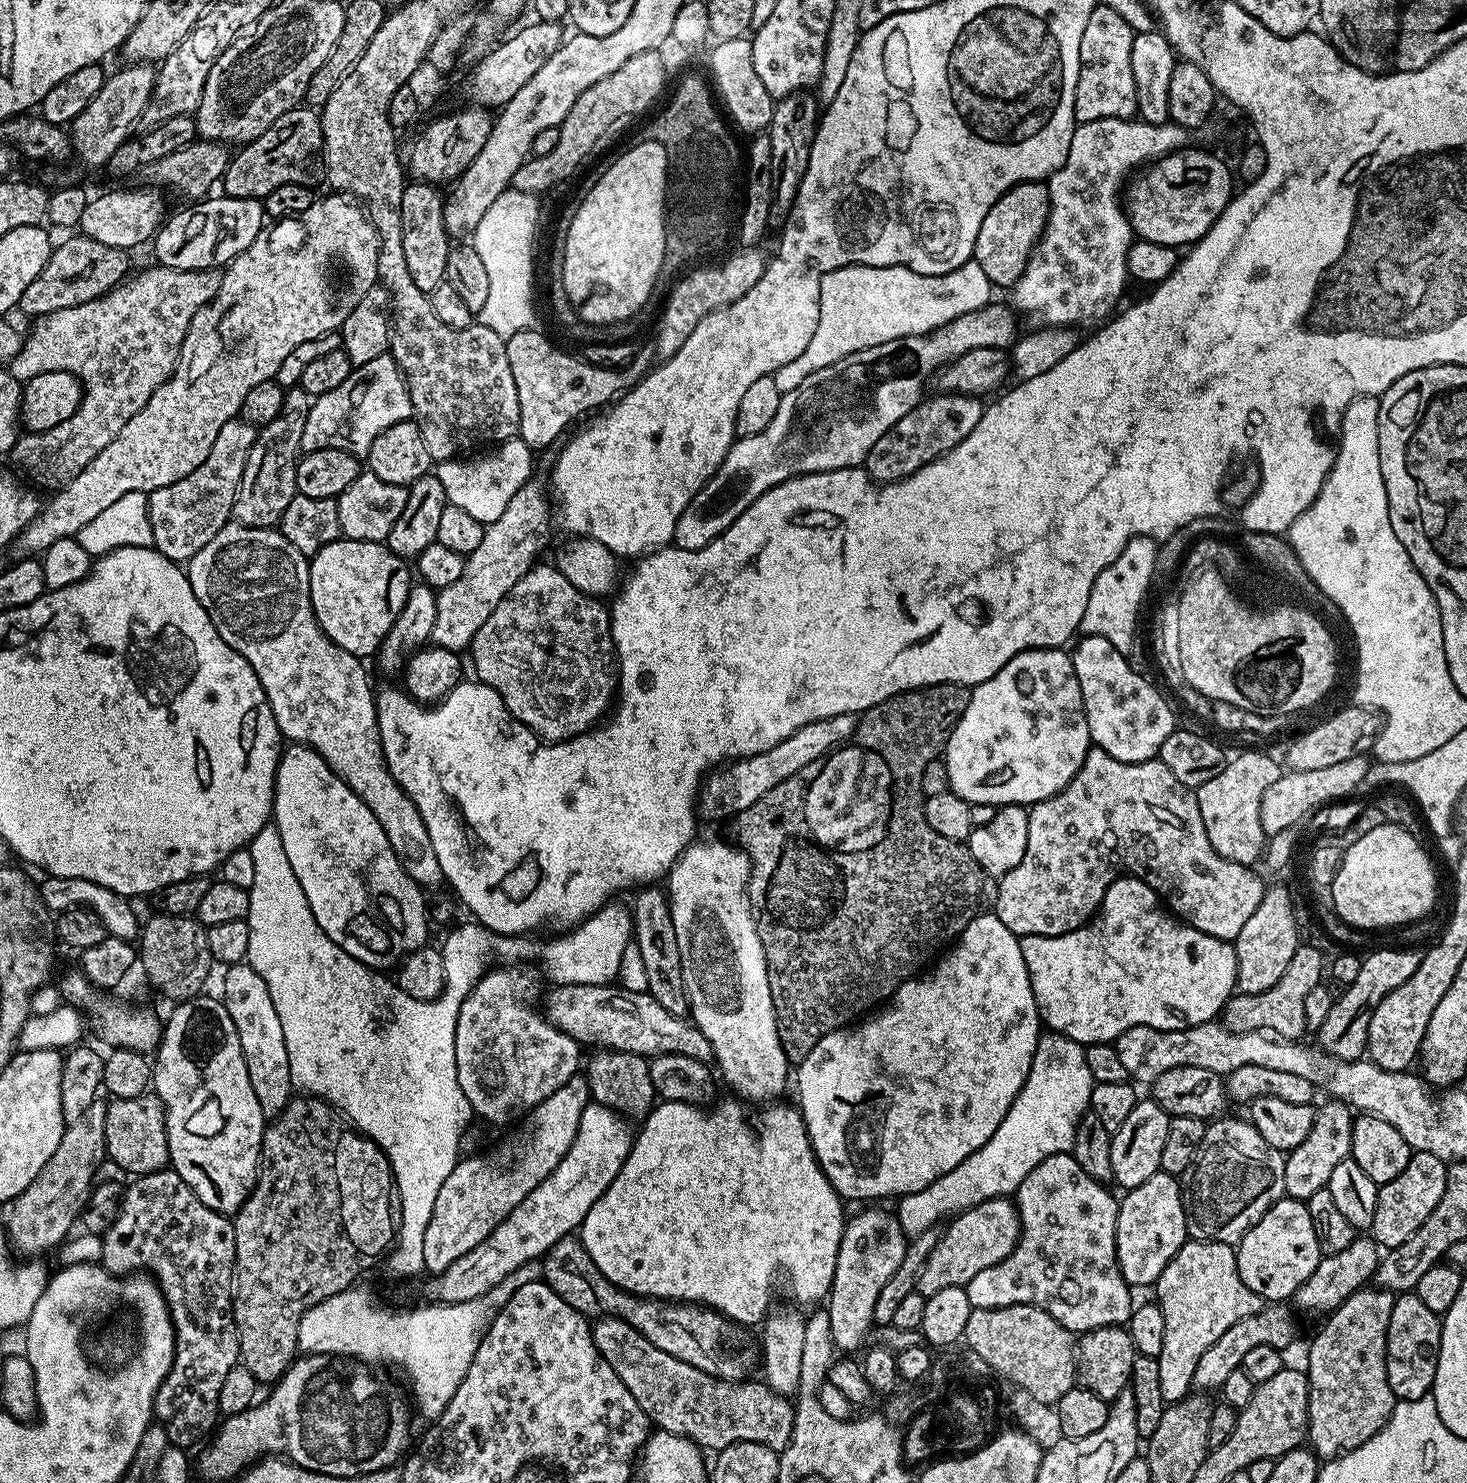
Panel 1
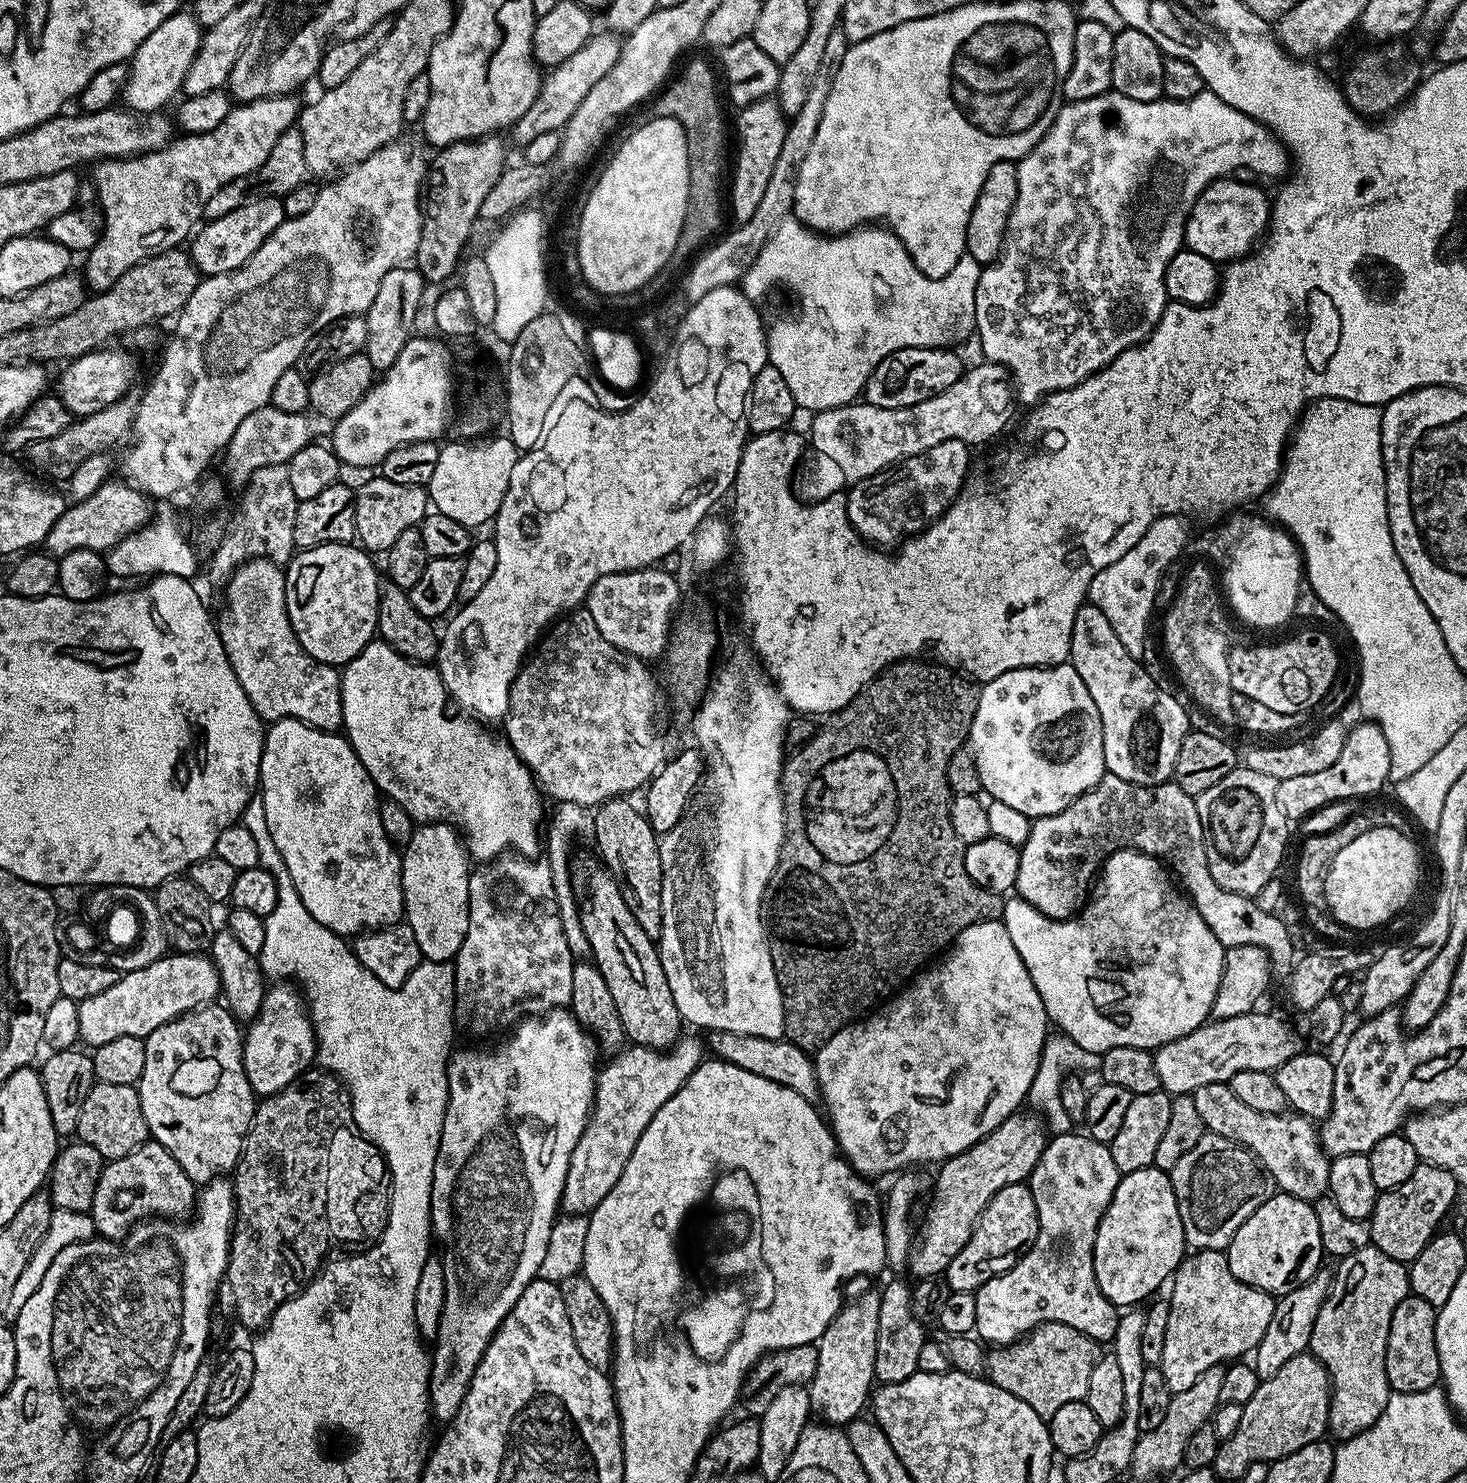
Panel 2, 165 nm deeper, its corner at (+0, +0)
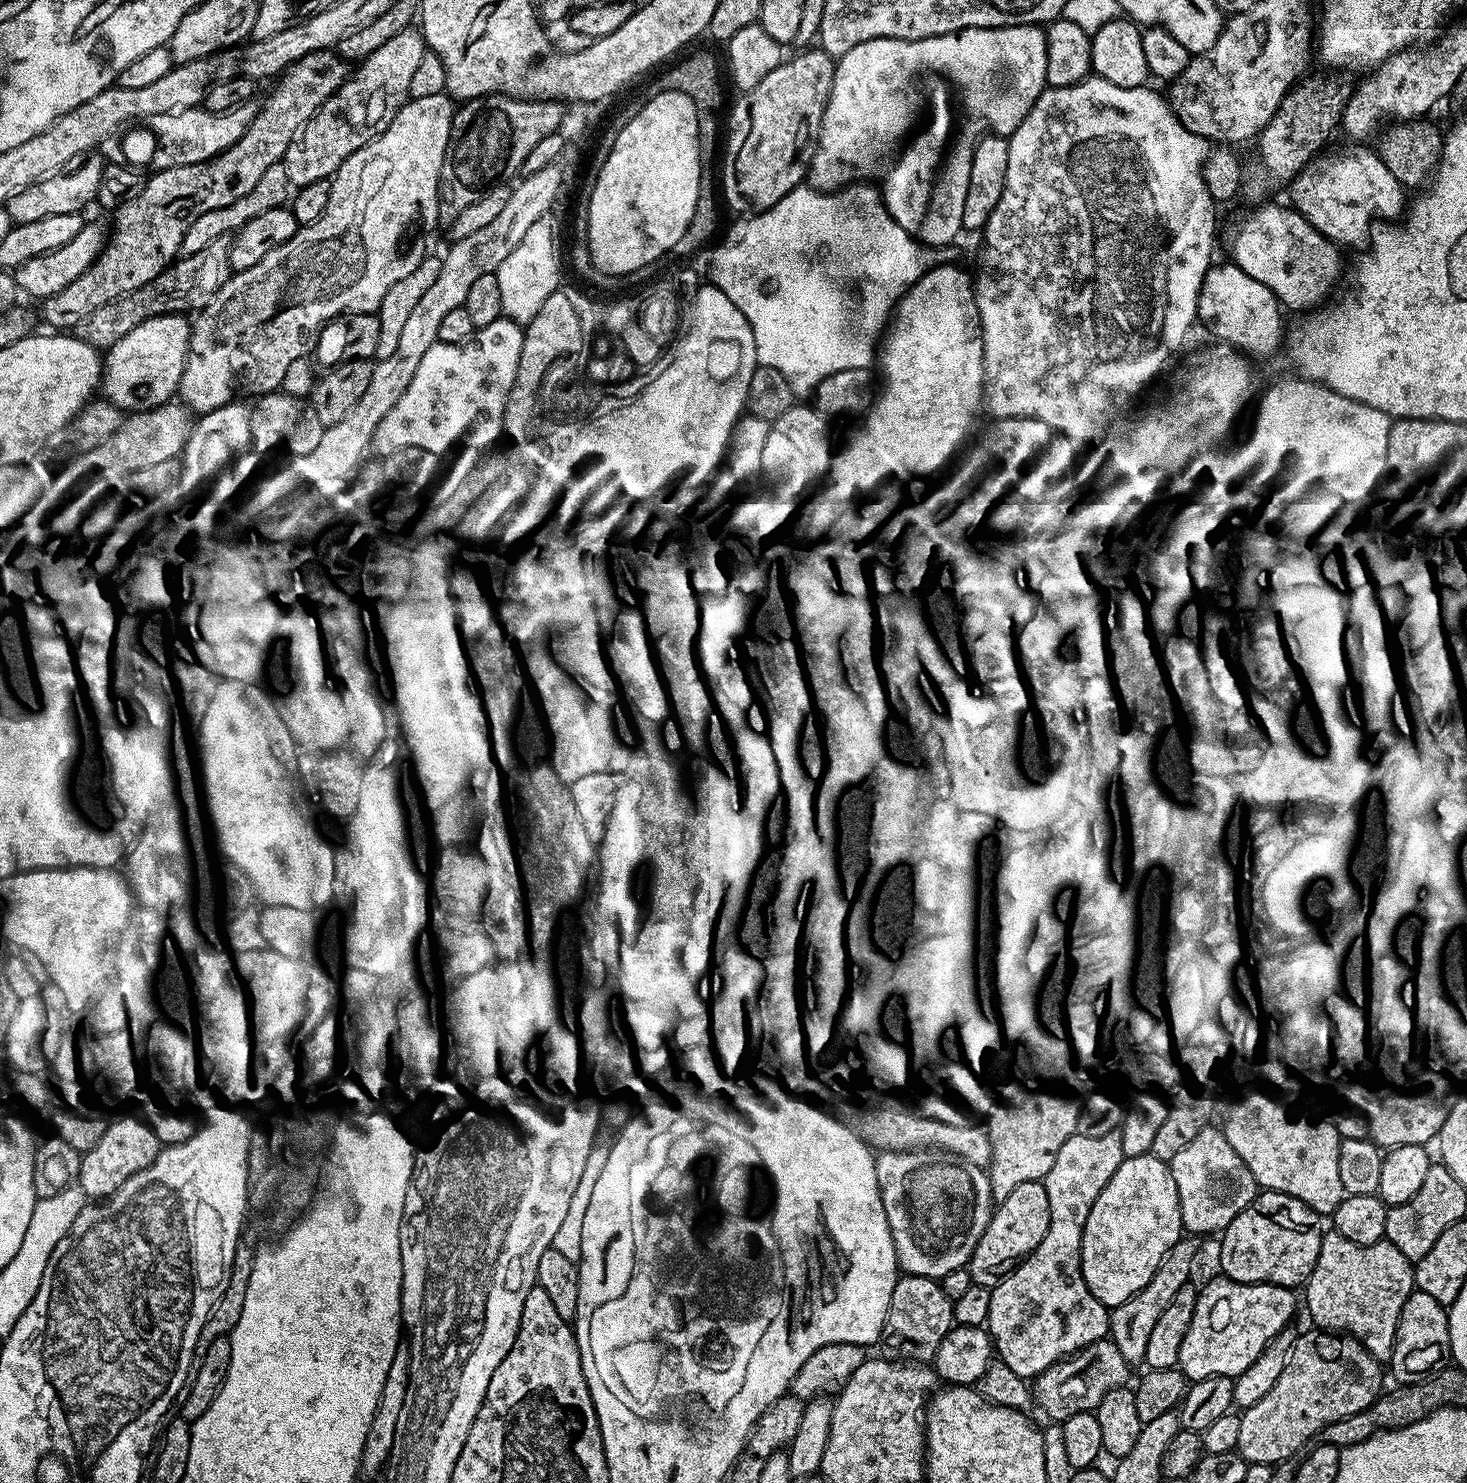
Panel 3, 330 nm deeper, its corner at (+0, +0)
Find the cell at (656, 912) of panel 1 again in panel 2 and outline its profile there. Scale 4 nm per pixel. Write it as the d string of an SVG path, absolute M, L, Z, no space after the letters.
M616 797L601 804L595 811L594 834L596 850L619 886L623 901L648 937L659 939L662 930L662 858L660 840L650 826L647 816L630 802Z

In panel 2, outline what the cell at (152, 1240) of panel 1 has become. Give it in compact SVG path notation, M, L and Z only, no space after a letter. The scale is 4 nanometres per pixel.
M149 1142L126 1154L126 1158L105 1163L98 1178L98 1190L94 1190L90 1215L103 1239L120 1242L137 1224L149 1218L187 1217L196 1207L197 1195L197 1185L193 1184L182 1166L174 1162L161 1144Z

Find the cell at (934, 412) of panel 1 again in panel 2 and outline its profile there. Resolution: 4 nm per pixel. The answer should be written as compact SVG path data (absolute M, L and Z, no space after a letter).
M949 438L946 442L938 442L938 446L930 446L930 450L922 454L855 481L846 492L848 517L854 530L867 543L884 550L924 531L954 503L956 495L969 479L972 452L966 442Z

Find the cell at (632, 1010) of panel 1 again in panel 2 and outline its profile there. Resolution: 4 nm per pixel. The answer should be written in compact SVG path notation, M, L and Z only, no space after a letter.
M714 1032L707 1033L708 1044L706 1040L706 1048L708 1048L713 1057L718 1060L724 1060L727 1064L739 1066L741 1070L746 1070L749 1074L758 1074L758 1078L770 1078L770 1082L778 1082L778 1086L786 1086L790 1090L794 1090L794 1094L802 1094L802 1098L816 1102L820 1100L820 1087L816 1081L816 1065L813 1057L807 1052L803 1052L798 1046L794 1046L787 1040L781 1038L779 1040L770 1040L751 1036L750 1034L734 1034L733 1032Z

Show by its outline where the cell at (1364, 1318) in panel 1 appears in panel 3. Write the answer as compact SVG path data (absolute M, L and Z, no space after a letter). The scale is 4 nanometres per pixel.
M1328 1230L1320 1237L1318 1262L1302 1291L1303 1303L1304 1300L1308 1303L1308 1316L1317 1329L1352 1336L1374 1359L1388 1362L1392 1358L1402 1306L1406 1306L1406 1298L1414 1291L1414 1264L1388 1240L1379 1240L1374 1246L1358 1246L1358 1242L1350 1242L1350 1238L1342 1238L1342 1234Z

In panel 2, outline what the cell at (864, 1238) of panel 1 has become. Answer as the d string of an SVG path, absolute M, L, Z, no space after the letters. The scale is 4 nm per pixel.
M860 1292L856 1297L845 1299L841 1303L838 1314L826 1326L816 1344L818 1350L818 1370L814 1370L814 1378L807 1385L808 1397L812 1403L812 1411L823 1423L833 1426L847 1426L865 1411L870 1400L870 1393L874 1388L876 1375L874 1374L874 1350L878 1346L878 1306L880 1293Z

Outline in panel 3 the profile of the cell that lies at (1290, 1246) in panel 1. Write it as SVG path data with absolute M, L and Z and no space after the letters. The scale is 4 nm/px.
M1261 1191L1219 1237L1219 1271L1243 1284L1280 1284L1290 1289L1303 1285L1318 1262L1320 1220L1307 1204L1290 1194Z

